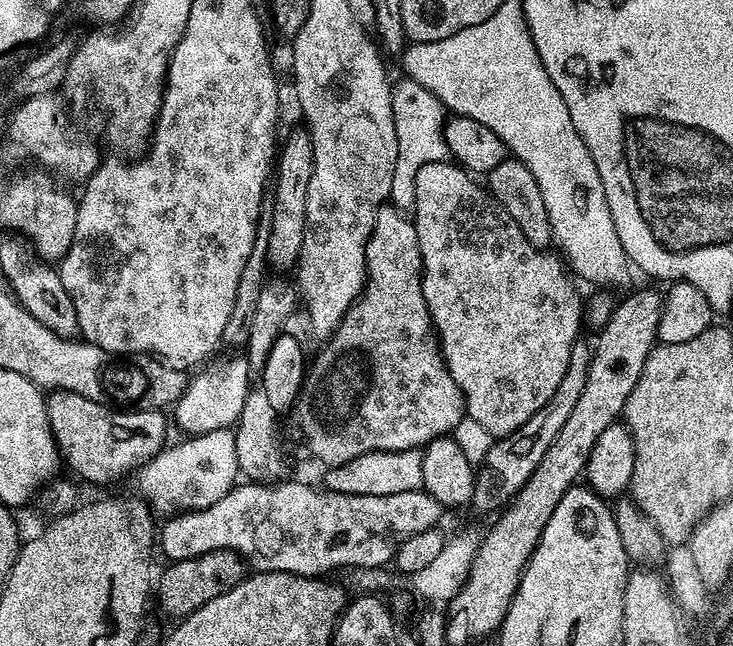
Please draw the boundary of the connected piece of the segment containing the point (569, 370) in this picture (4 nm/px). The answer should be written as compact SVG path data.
M578 342L570 350L570 366L566 366L566 374L562 374L562 382L558 382L558 390L554 390L554 398L534 414L520 431L497 439L486 454L483 467L476 473L476 489L472 495L471 507L480 512L492 512L495 508L503 509L523 487L524 483L534 474L535 468L542 462L542 456L553 445L558 434L570 419L574 406L582 398L586 388L588 368L592 364L593 345Z

